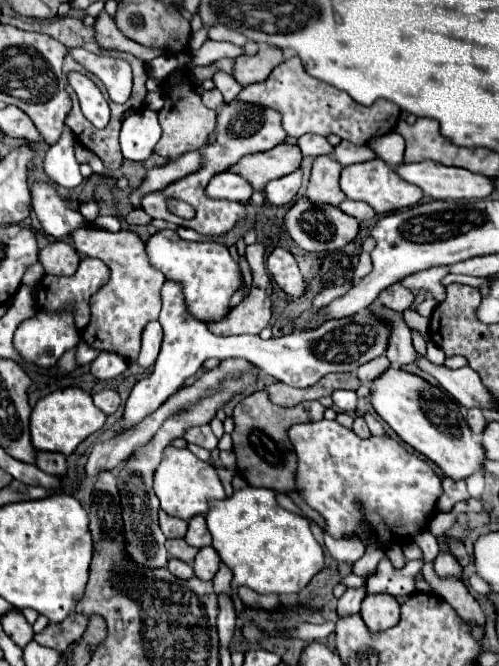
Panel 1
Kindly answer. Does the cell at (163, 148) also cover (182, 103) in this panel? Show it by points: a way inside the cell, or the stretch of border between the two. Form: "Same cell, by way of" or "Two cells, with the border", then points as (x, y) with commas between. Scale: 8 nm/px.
Same cell, by way of (173, 140)

